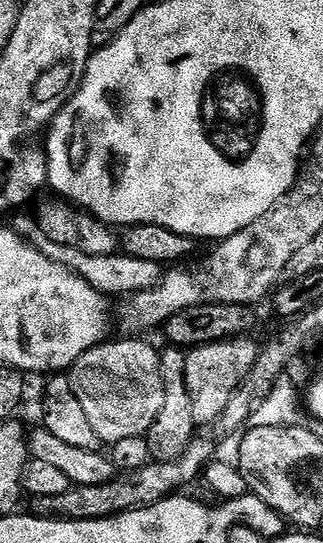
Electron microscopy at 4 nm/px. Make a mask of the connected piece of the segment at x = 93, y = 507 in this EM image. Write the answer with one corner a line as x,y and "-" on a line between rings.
194,434
184,453
175,461
159,463
146,462
143,469
130,471
107,481
103,485
71,485
67,493
58,493
55,497
33,499
32,514
38,519
58,519
59,521
99,521
122,515
128,511
147,509
159,501
176,496
184,487
202,478
205,466
213,462
218,440
209,435

